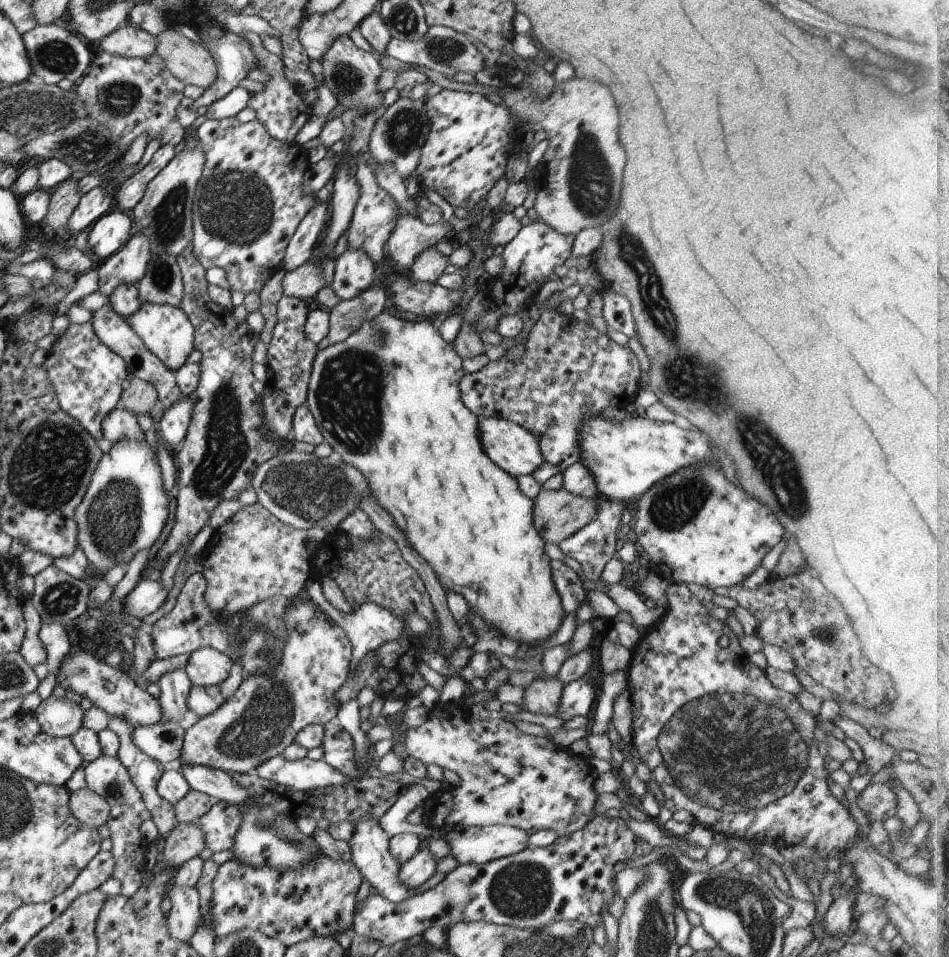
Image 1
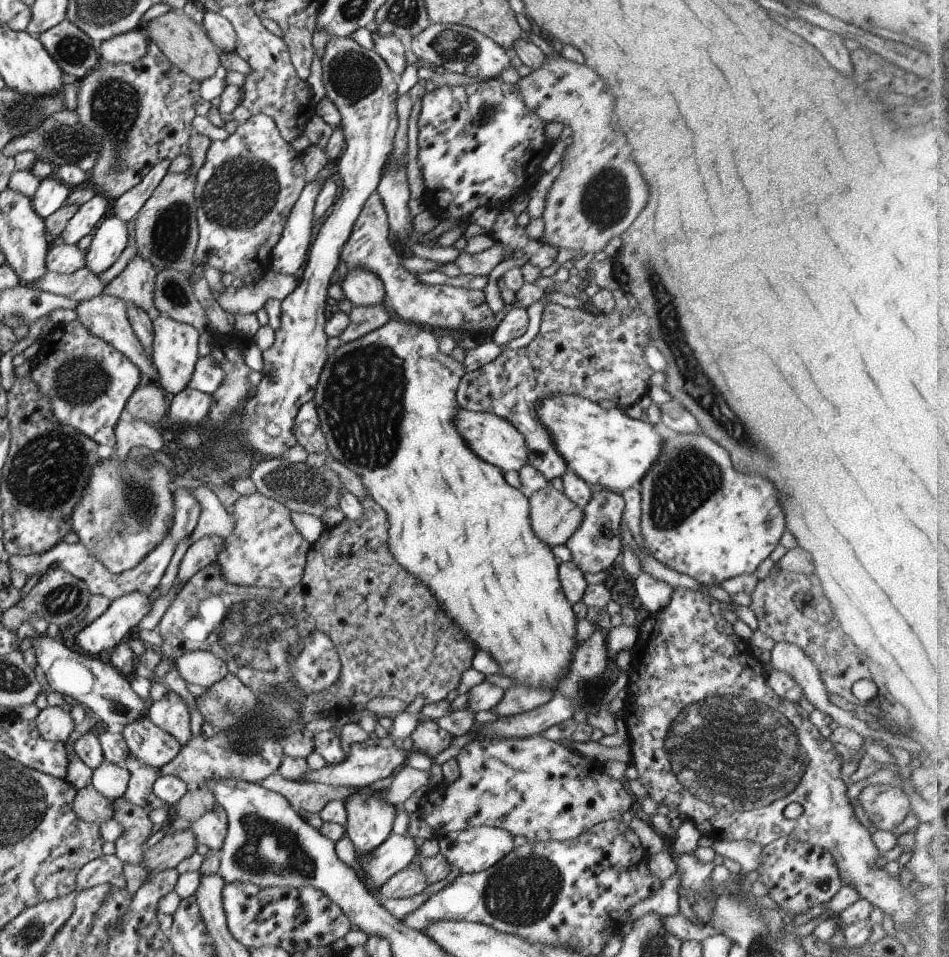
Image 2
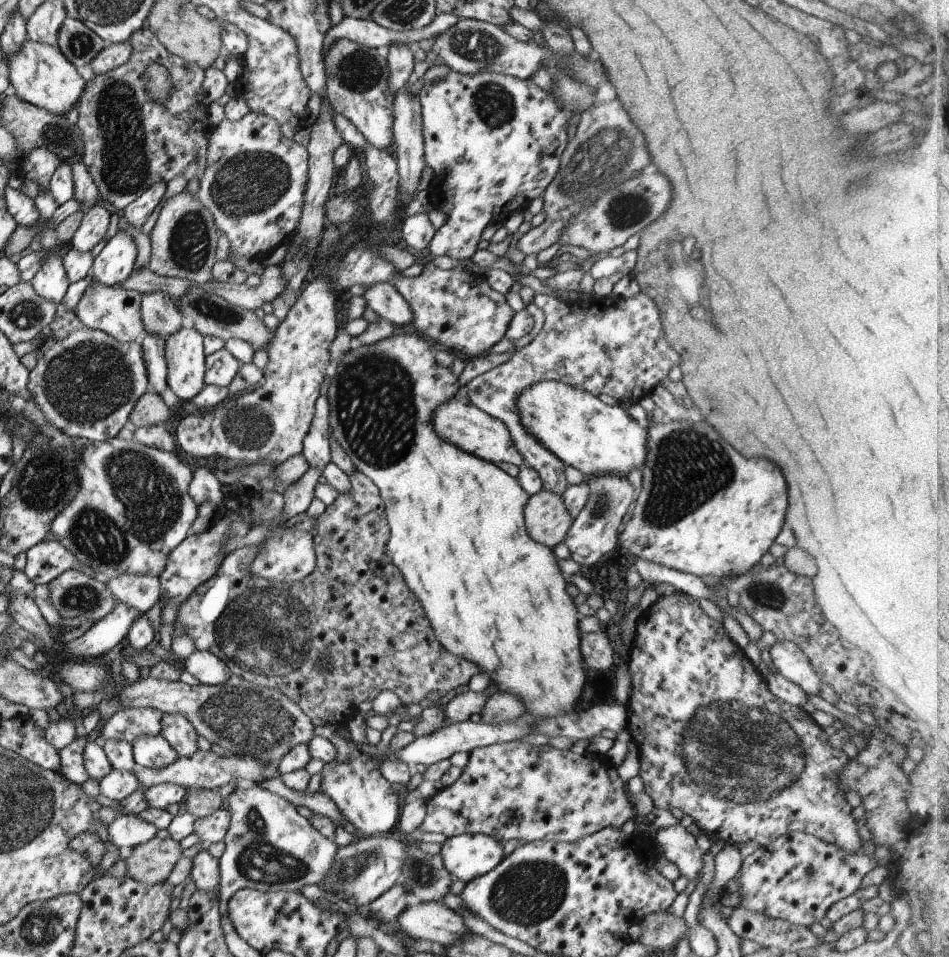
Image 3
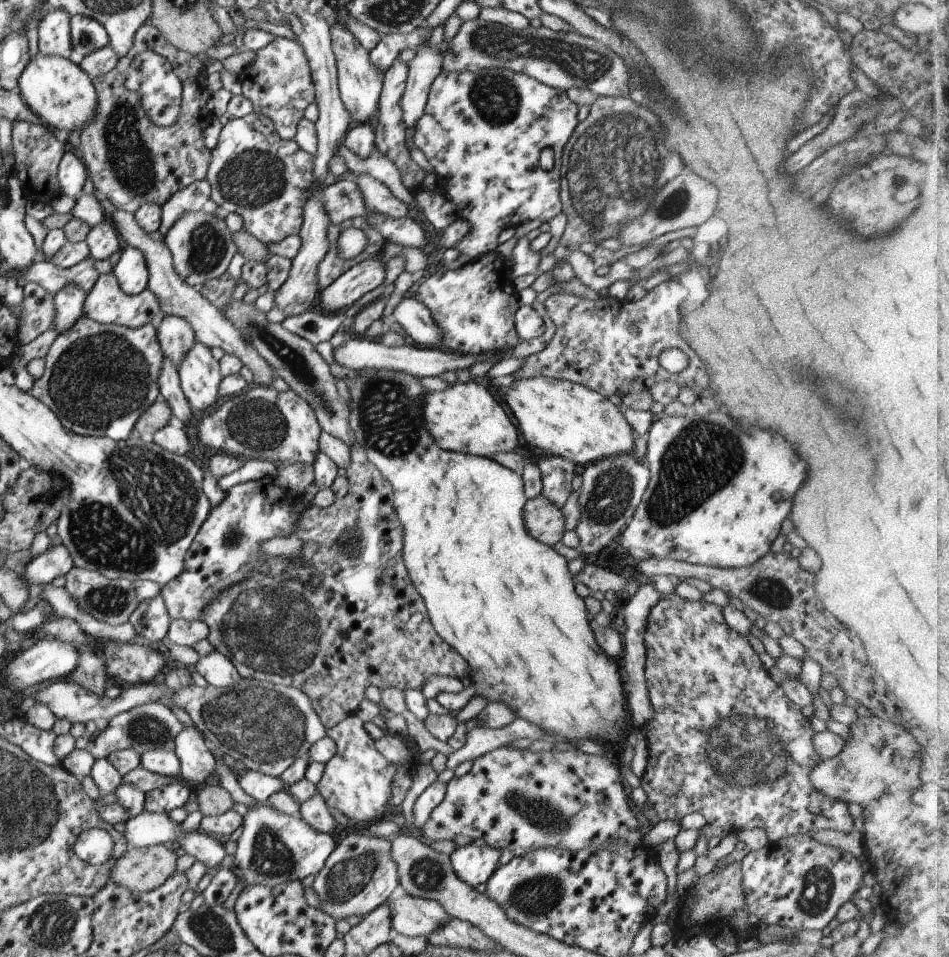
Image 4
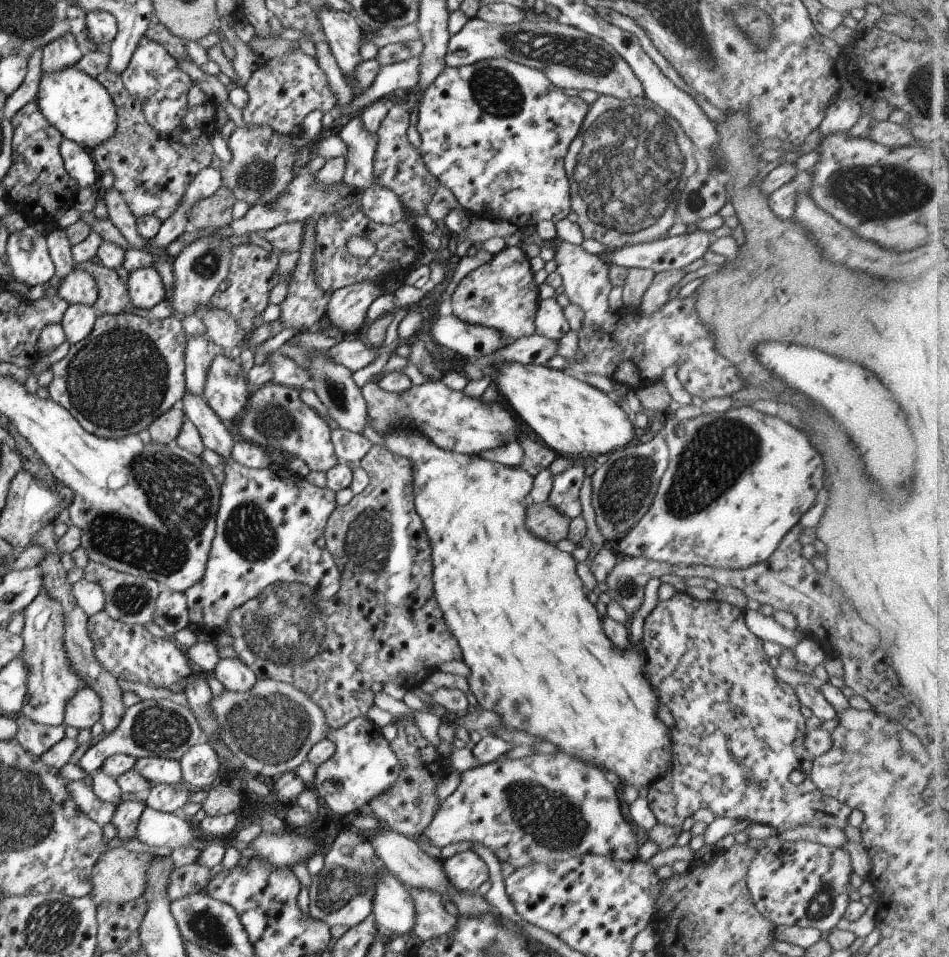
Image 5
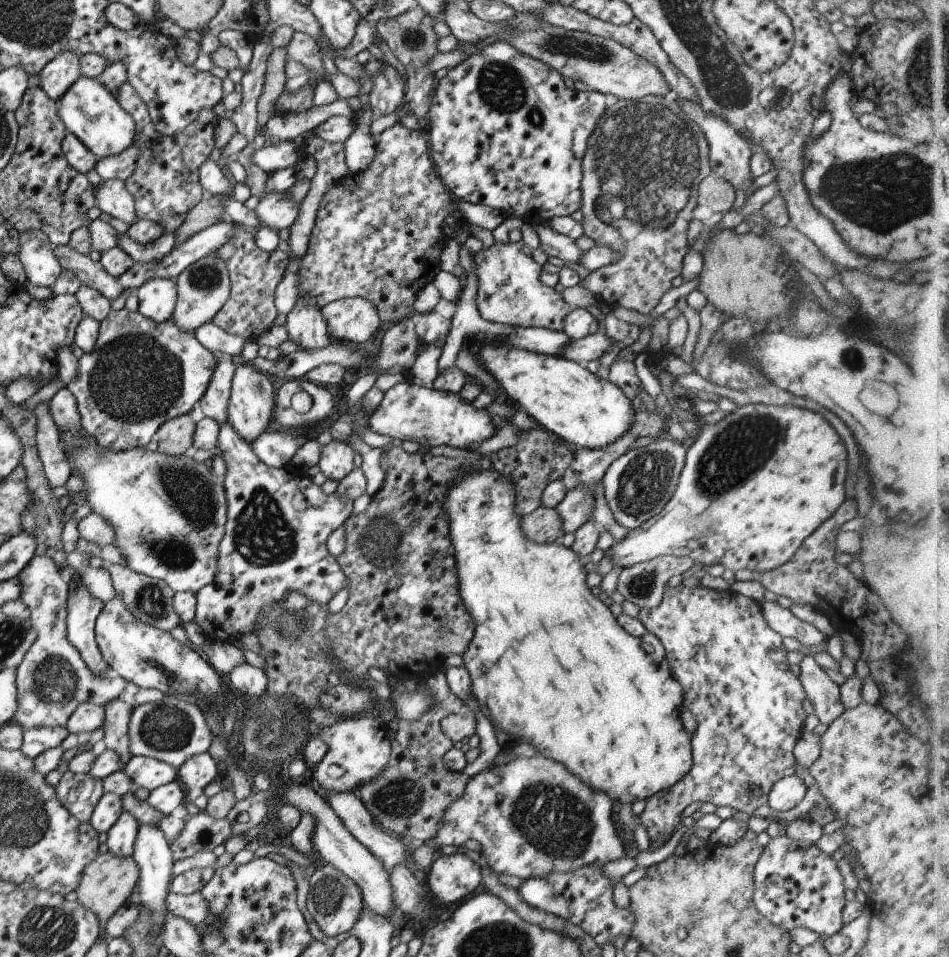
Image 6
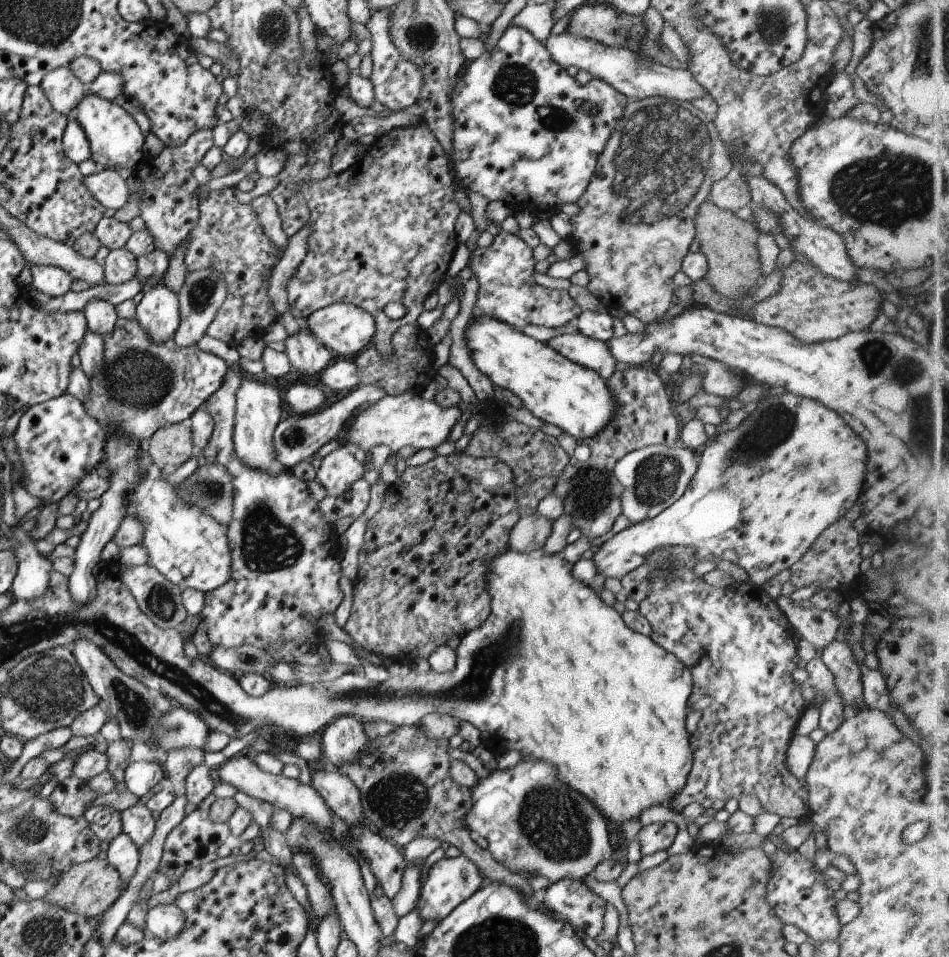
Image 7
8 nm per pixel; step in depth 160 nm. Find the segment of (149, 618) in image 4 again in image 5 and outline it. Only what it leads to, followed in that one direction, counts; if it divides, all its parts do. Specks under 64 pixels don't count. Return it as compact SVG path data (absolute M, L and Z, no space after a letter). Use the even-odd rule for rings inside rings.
M161 589L154 604L152 622L165 630L166 637L175 634L181 628L190 626L186 598L183 593Z

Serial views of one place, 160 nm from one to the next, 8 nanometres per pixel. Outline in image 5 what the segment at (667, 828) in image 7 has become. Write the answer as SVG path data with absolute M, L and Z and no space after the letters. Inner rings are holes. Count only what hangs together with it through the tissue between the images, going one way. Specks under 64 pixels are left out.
M677 591L673 596L665 600L658 600L656 606L644 618L641 647L647 657L646 666L644 666L645 676L649 676L649 684L657 690L660 702L670 710L675 721L675 724L670 728L670 741L672 742L670 753L672 759L668 771L648 786L646 795L649 810L651 810L656 822L660 825L679 826L687 816L691 816L699 808L707 808L718 817L742 818L750 823L772 826L776 834L803 825L834 826L840 829L847 825L846 820L851 811L850 808L833 797L825 798L822 792L819 792L817 787L810 782L808 773L814 757L803 748L807 728L805 719L799 713L800 702L796 697L794 687L777 678L774 668L769 666L769 658L765 655L761 646L763 646L763 641L745 626L744 610L715 599L695 600L684 591ZM793 770L801 770L805 774L802 782L796 785L787 779L787 776Z

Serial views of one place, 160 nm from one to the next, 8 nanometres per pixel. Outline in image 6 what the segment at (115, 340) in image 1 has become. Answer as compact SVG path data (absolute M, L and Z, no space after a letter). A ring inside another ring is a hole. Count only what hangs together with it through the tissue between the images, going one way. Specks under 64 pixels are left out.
M68 244L51 248L61 269L71 271L81 284L95 289L108 300L117 300L122 292L119 281L105 272L100 261L93 261L88 255L75 252Z

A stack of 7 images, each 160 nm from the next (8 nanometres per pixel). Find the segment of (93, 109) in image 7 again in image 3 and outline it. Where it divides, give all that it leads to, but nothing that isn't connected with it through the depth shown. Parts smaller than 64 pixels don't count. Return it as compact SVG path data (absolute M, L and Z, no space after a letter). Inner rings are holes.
M26 40L4 66L8 68L8 81L15 88L17 98L54 115L65 116L70 108L78 105L84 91L86 82L57 47Z

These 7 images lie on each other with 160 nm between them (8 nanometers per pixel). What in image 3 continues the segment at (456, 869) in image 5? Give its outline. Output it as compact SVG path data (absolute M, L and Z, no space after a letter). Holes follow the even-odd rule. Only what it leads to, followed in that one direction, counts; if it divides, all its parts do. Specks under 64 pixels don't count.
M481 833L446 838L439 854L451 877L467 884L493 870L504 857L502 842Z

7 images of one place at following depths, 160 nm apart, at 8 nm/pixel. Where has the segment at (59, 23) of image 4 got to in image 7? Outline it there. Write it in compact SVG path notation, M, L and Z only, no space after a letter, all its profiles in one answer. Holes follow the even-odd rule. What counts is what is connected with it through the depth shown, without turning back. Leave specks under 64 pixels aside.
M67 65L45 74L40 80L39 86L50 102L51 108L58 115L68 119L86 95L86 86L73 76Z

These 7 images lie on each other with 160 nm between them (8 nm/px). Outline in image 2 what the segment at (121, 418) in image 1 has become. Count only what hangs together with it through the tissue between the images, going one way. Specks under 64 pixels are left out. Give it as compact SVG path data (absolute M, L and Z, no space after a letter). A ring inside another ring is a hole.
M118 420L113 429L117 450L115 452L119 460L124 459L133 446L145 446L151 452L156 453L163 446L159 431L146 421Z

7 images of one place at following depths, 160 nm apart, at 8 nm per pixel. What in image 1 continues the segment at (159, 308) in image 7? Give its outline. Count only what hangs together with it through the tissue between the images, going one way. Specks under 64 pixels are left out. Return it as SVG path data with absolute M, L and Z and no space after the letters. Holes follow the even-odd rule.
M113 210L102 214L87 229L87 241L90 252L95 258L105 260L119 250L132 232L132 222L128 213Z

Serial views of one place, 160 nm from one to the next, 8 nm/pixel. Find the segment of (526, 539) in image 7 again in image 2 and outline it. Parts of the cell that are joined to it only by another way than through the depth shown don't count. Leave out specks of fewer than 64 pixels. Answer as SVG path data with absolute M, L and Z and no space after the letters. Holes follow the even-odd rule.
M549 482L541 490L536 490L527 497L531 530L549 548L563 545L582 522L582 509L577 508L562 492L555 490Z

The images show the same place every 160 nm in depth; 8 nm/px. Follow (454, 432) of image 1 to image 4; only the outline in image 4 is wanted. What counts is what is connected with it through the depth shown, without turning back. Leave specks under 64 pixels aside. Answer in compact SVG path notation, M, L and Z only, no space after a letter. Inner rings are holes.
M361 369L359 377L355 378L354 381L347 381L347 388L350 393L351 402L349 402L349 424L353 429L354 440L357 441L366 452L366 459L371 461L373 466L377 467L377 470L384 476L385 480L388 480L391 483L393 489L393 508L396 510L397 518L400 520L401 526L403 527L403 538L402 538L402 558L403 562L405 562L405 568L409 573L409 578L413 583L413 586L416 588L416 591L421 596L421 600L423 600L427 616L429 617L429 622L433 625L434 631L455 651L457 654L461 655L461 658L465 660L468 664L469 670L469 678L471 680L471 684L474 685L476 691L474 692L474 696L481 696L483 700L486 700L487 703L501 703L504 704L507 708L511 709L514 716L517 718L522 718L538 726L542 731L549 735L559 736L559 738L565 738L566 742L573 742L575 740L579 740L581 738L592 740L597 742L597 744L602 744L603 741L607 742L617 742L620 743L622 748L622 744L626 742L626 734L630 730L630 718L623 712L623 708L625 708L625 696L623 696L623 684L621 684L621 678L619 678L619 668L617 668L617 664L613 662L613 660L609 660L603 652L601 652L601 648L595 644L595 640L593 640L593 634L591 634L591 630L589 630L589 624L587 624L587 610L585 610L585 606L583 606L583 600L575 594L575 590L573 590L573 578L570 572L567 572L566 561L565 558L550 546L545 546L545 544L541 544L541 542L537 542L537 540L533 540L527 532L525 532L525 526L523 526L523 518L521 518L521 508L523 508L525 501L527 500L525 496L523 496L523 481L520 475L497 462L493 462L490 458L480 457L480 456L465 456L463 453L456 453L453 451L445 451L441 450L435 441L431 438L431 435L427 432L425 428L425 424L422 420L422 415L420 413L421 404L422 404L422 394L425 392L425 388L422 388L419 384L419 378L412 377L411 375L405 373L397 373L395 371L390 372L387 369Z

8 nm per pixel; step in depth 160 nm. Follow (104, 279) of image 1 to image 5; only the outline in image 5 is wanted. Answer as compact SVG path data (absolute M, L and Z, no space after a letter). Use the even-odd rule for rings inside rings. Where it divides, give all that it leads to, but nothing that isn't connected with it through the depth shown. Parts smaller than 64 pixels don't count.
M186 336L185 349L185 386L190 395L201 397L213 359L219 348L205 337Z

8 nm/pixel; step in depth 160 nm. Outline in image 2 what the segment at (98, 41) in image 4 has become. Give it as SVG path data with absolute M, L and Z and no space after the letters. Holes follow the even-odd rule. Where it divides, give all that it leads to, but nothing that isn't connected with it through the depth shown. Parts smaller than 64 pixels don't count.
M65 18L42 32L37 39L60 70L77 81L99 61L95 42Z

